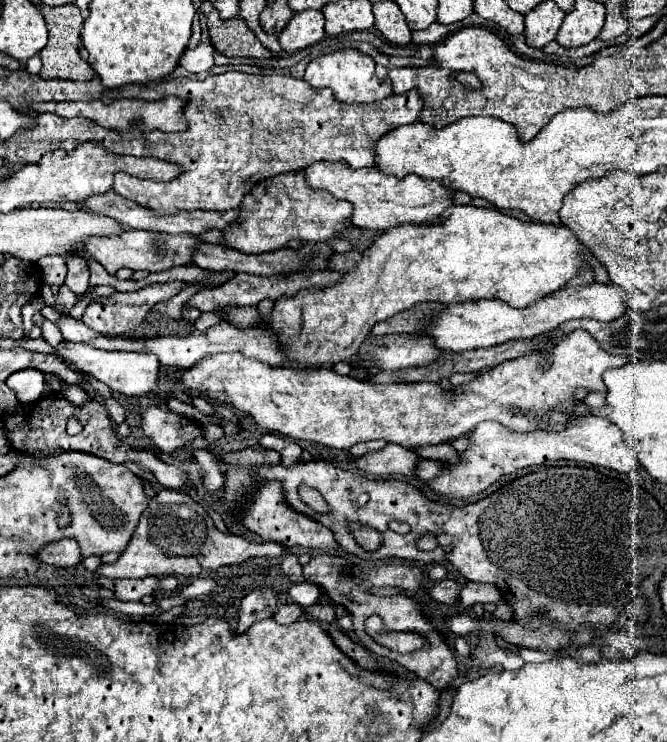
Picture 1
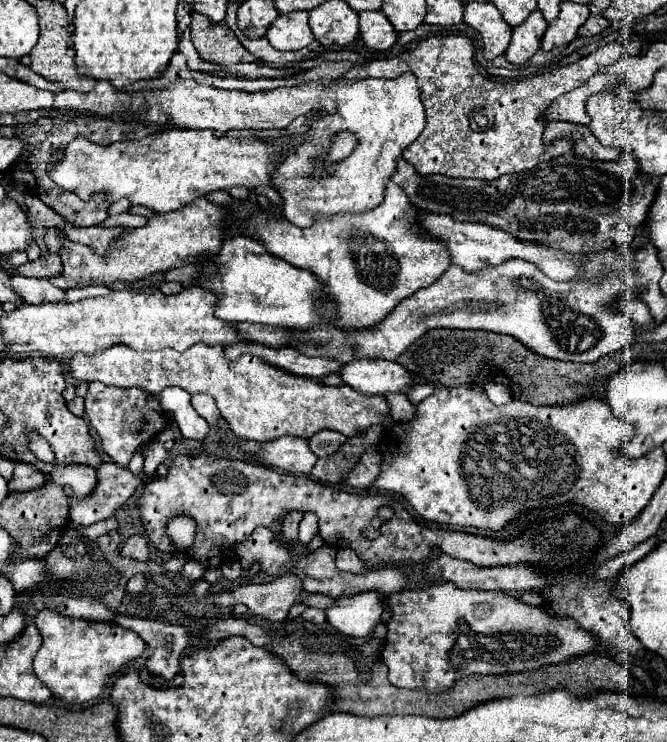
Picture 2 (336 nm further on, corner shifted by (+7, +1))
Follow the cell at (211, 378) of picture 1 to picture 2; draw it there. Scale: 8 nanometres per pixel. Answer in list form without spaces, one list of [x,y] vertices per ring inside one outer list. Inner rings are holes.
[[[196,343],[196,347],[190,347],[184,353],[134,351],[118,345],[98,355],[68,355],[66,363],[72,377],[78,381],[100,381],[118,387],[136,385],[144,387],[148,393],[160,393],[170,385],[188,393],[210,393],[232,433],[252,441],[272,441],[284,435],[310,439],[322,429],[352,437],[370,425],[394,425],[382,395],[364,395],[348,385],[328,387],[316,379],[296,377],[254,355],[242,355],[238,361],[228,361],[220,347],[204,347],[204,343]]]

